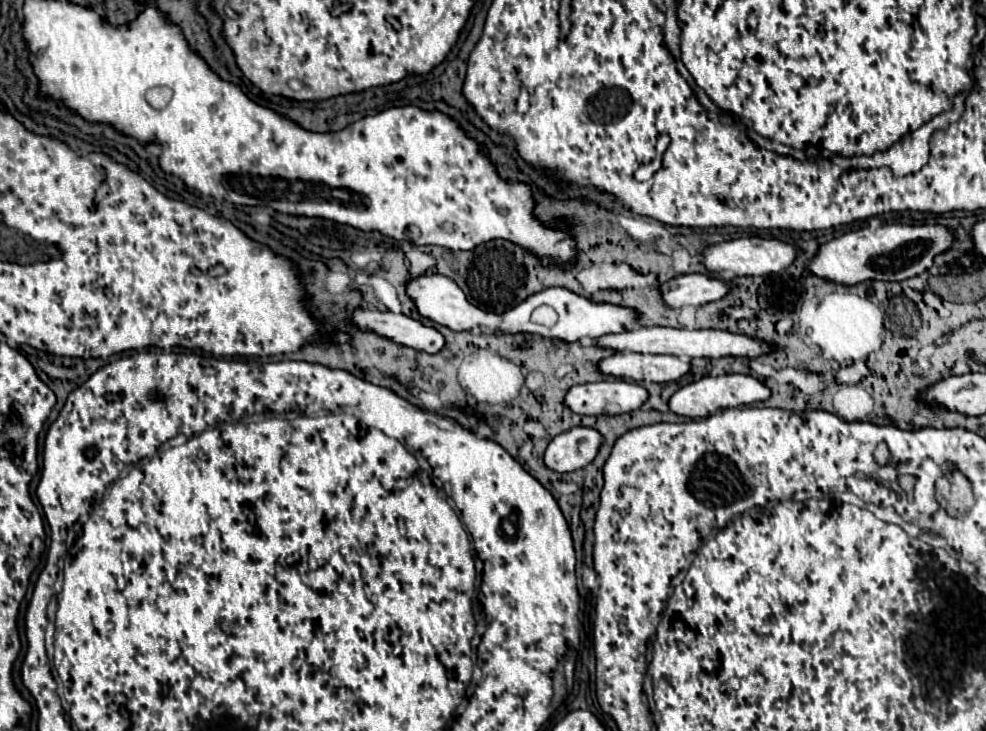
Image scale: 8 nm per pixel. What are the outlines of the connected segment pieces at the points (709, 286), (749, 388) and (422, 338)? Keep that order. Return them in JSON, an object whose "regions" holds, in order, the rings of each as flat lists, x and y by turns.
{"regions":[[[682,274,664,282,660,288,664,294,664,304,670,308,698,308,702,304,716,302,730,292,728,282,706,274]],[[724,374,724,376,706,376,696,382,690,382,682,386,680,390,674,392,670,398,668,406,674,414,688,416,688,418,706,418,708,414,714,414,716,410,722,408,736,408,742,404,752,404,752,402,764,402,770,398,770,388,756,380,750,374]],[[362,308,352,314,352,322,358,324,362,330,374,330,380,336,392,338,398,344,428,354,438,354,446,346,446,338,434,326,426,326,420,320,414,320,406,314]]]}

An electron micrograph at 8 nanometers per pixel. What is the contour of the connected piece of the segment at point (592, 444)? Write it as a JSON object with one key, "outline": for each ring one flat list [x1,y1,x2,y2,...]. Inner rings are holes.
{"outline":[[576,426,568,432,558,434,546,448,544,462,554,472,574,472,584,466,588,466,600,446,604,442,604,436,596,428]]}

